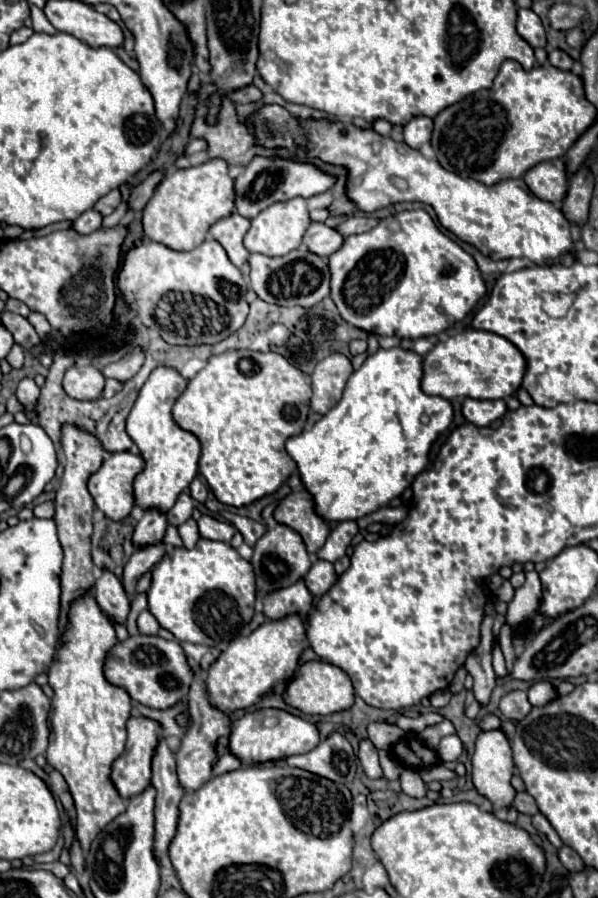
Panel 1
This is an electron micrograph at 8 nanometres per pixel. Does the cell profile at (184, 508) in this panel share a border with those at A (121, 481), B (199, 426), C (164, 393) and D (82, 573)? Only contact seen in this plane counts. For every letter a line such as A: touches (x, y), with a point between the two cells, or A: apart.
A: apart
B: apart
C: touches (176, 499)
D: apart

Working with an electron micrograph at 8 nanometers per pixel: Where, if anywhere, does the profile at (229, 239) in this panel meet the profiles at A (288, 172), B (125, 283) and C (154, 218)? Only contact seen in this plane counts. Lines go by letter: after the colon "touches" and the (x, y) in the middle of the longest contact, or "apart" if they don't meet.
A: touches (243, 215)
B: touches (224, 250)
C: touches (218, 220)

